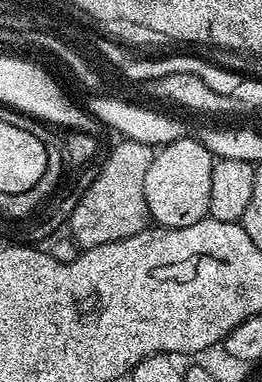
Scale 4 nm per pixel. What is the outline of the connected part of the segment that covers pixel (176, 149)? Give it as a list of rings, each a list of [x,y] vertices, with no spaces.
[[[183,138],[180,140],[173,141],[170,144],[165,144],[159,147],[154,153],[152,158],[152,166],[148,166],[148,175],[144,178],[144,198],[148,202],[148,210],[150,211],[150,219],[155,225],[164,228],[183,228],[184,226],[192,226],[196,222],[207,219],[208,216],[208,198],[210,197],[212,187],[212,166],[214,165],[216,157],[213,153],[209,152],[208,149],[202,144],[201,139],[194,138]]]

